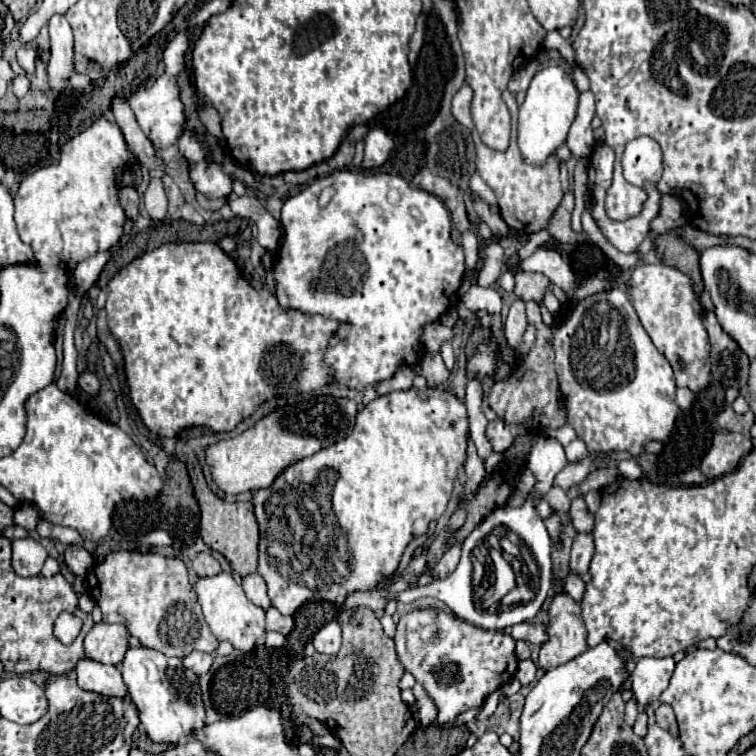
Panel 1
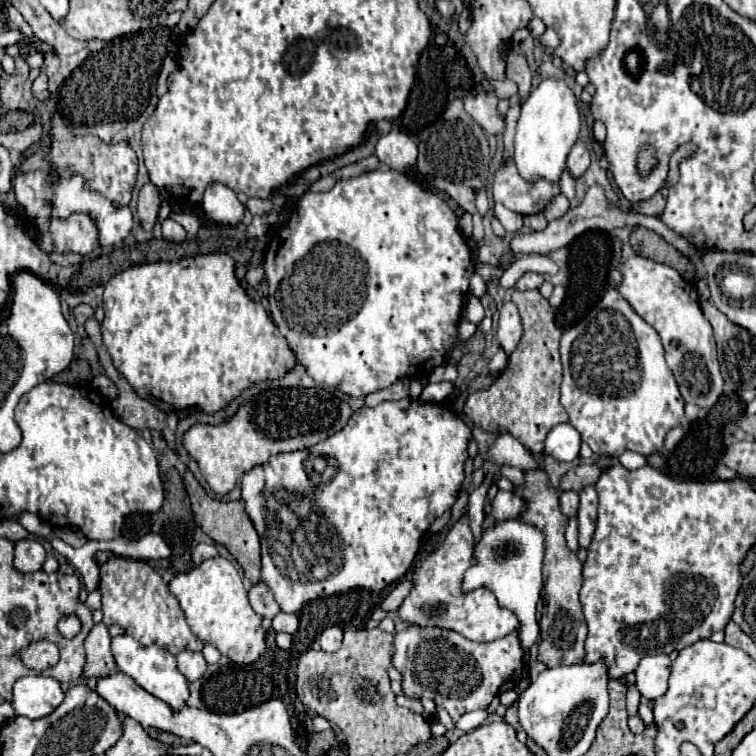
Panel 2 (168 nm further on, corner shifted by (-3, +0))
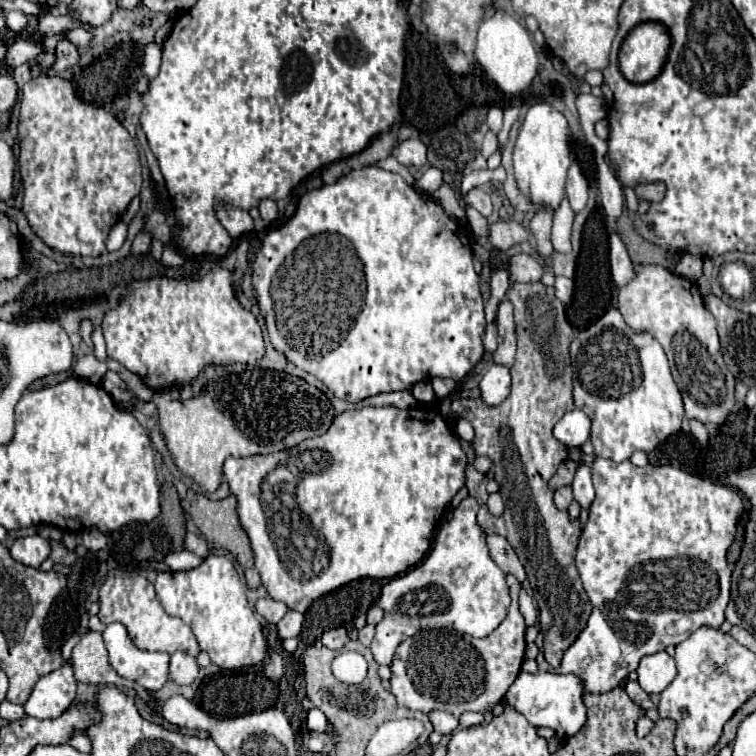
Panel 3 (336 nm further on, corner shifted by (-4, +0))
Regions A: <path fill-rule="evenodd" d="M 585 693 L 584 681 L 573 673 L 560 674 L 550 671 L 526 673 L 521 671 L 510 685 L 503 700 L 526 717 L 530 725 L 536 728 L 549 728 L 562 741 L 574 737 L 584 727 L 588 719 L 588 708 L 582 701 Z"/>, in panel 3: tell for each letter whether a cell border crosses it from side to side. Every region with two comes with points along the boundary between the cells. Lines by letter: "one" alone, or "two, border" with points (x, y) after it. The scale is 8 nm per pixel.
A: one

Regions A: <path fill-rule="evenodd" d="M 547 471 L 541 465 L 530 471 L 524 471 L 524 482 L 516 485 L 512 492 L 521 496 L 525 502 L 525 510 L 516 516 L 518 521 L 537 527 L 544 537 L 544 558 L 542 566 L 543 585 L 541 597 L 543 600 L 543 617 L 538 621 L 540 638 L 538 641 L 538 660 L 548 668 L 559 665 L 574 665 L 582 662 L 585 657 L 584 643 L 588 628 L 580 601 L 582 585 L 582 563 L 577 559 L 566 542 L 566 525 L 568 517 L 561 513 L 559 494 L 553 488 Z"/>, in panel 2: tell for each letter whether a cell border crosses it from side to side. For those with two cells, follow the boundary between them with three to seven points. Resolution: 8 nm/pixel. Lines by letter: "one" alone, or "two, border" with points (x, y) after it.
A: one

